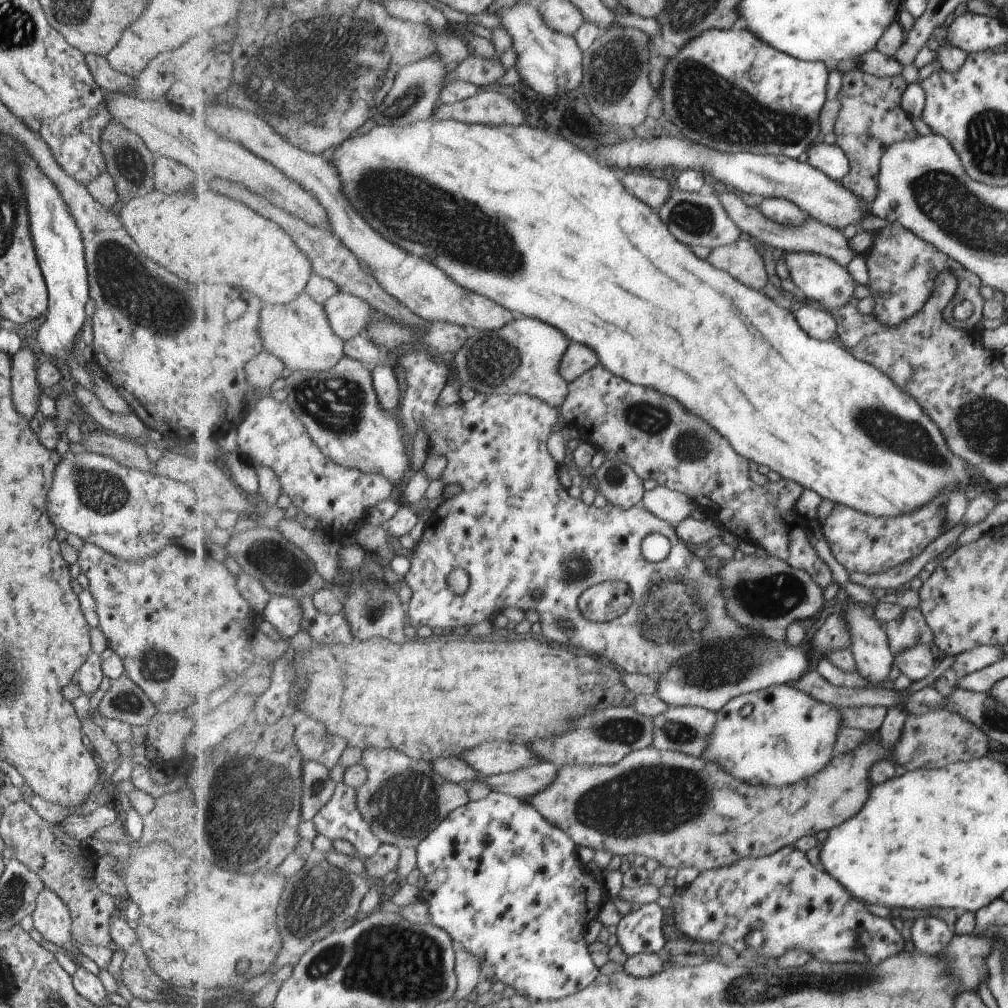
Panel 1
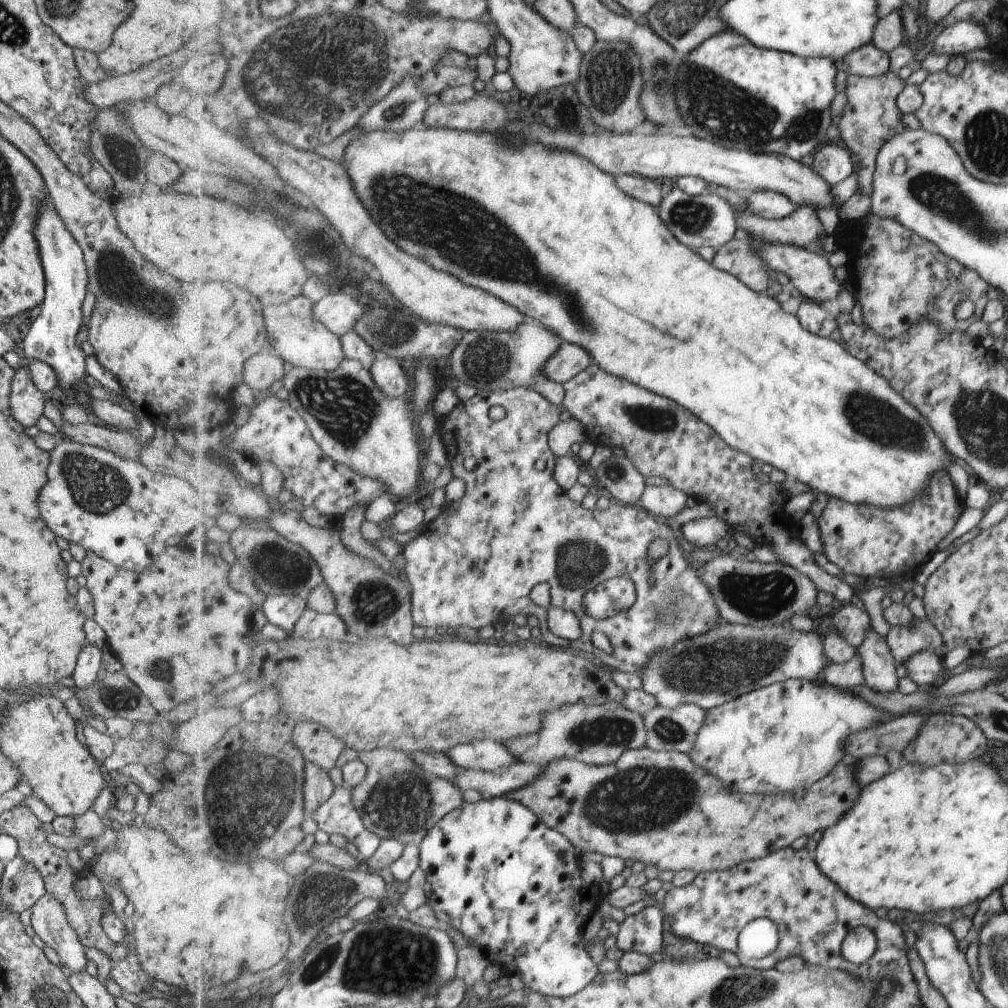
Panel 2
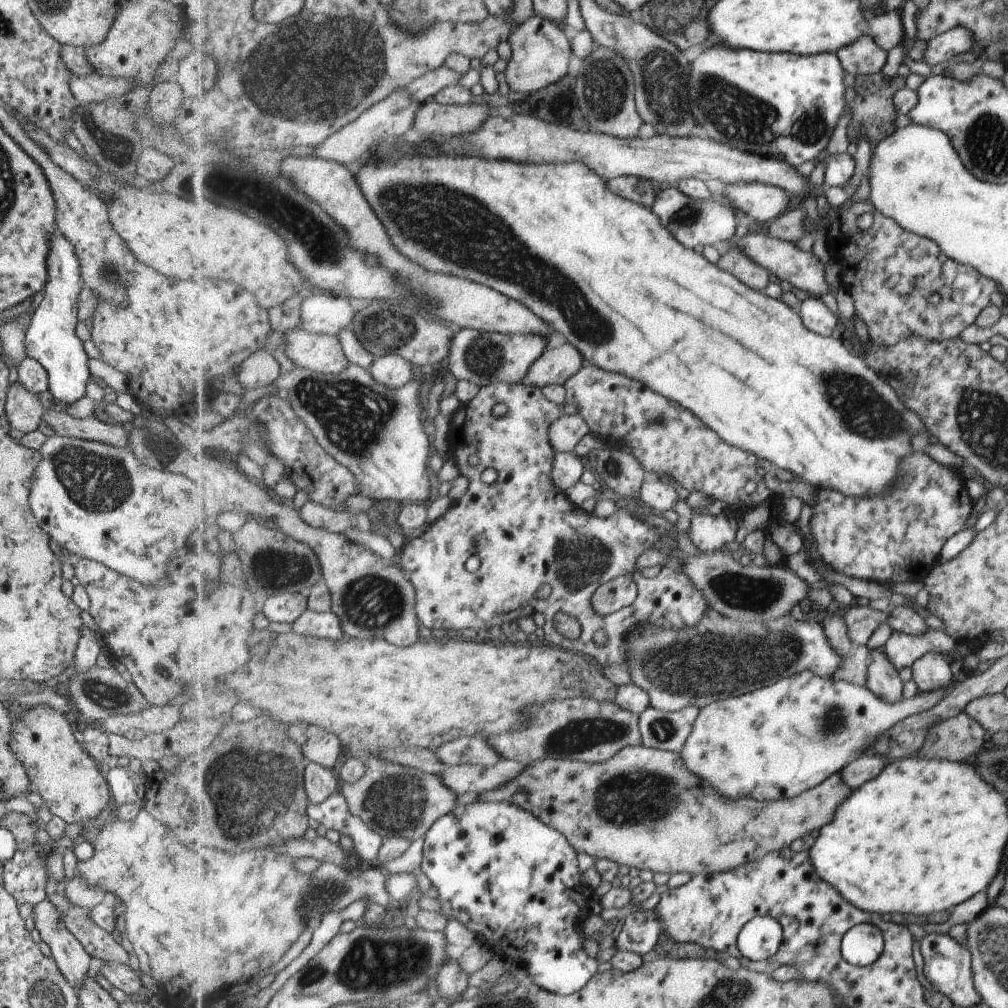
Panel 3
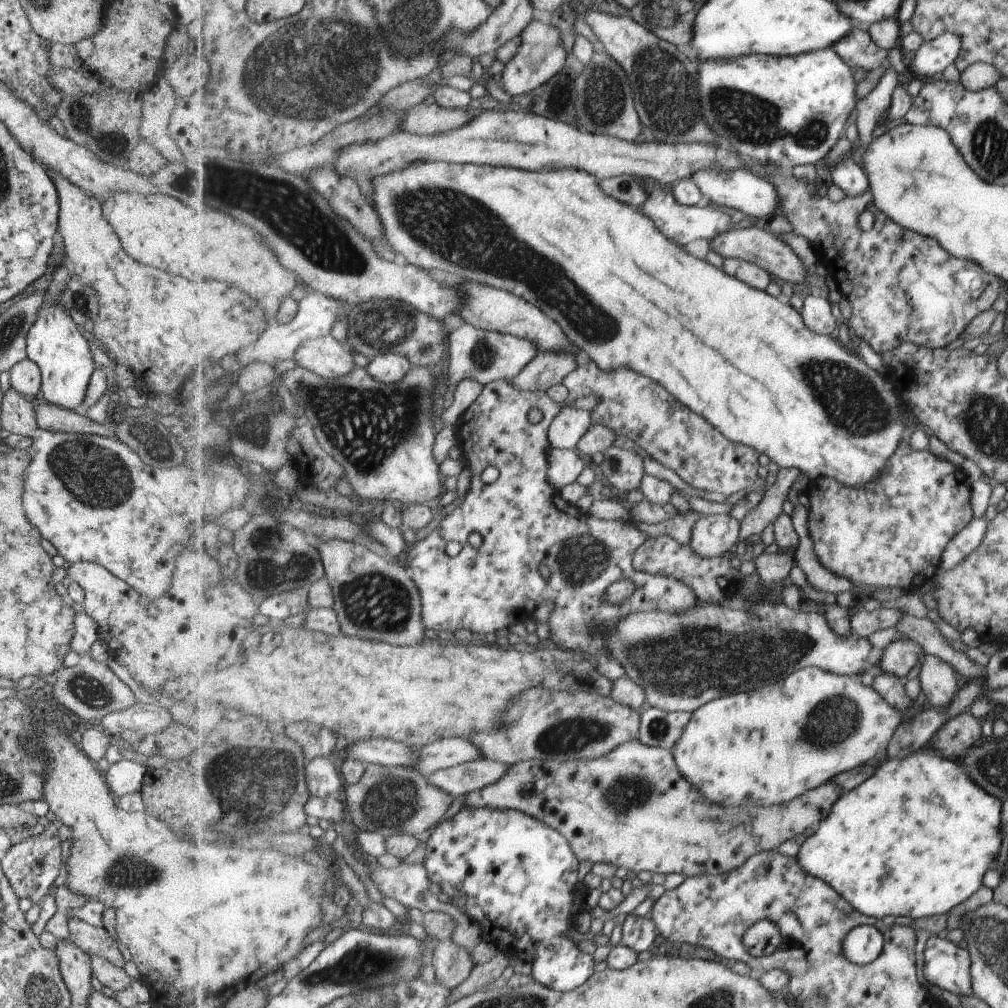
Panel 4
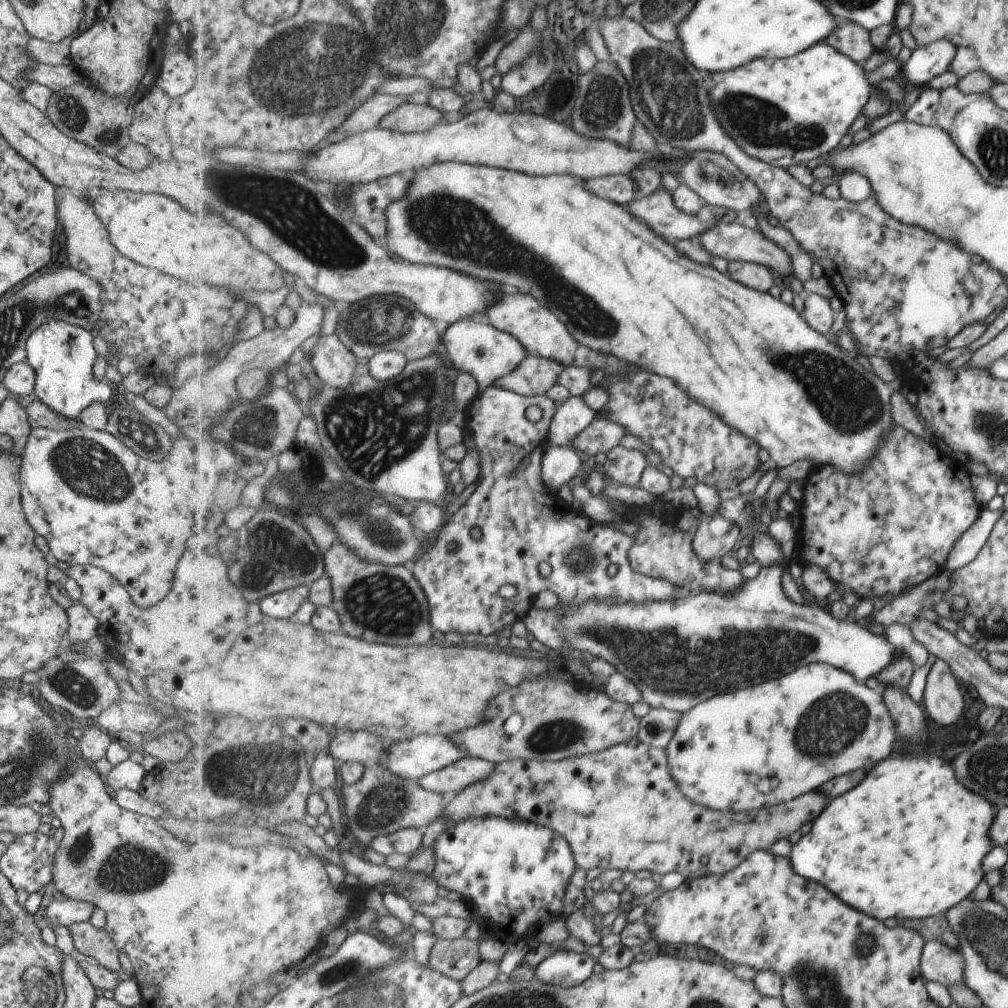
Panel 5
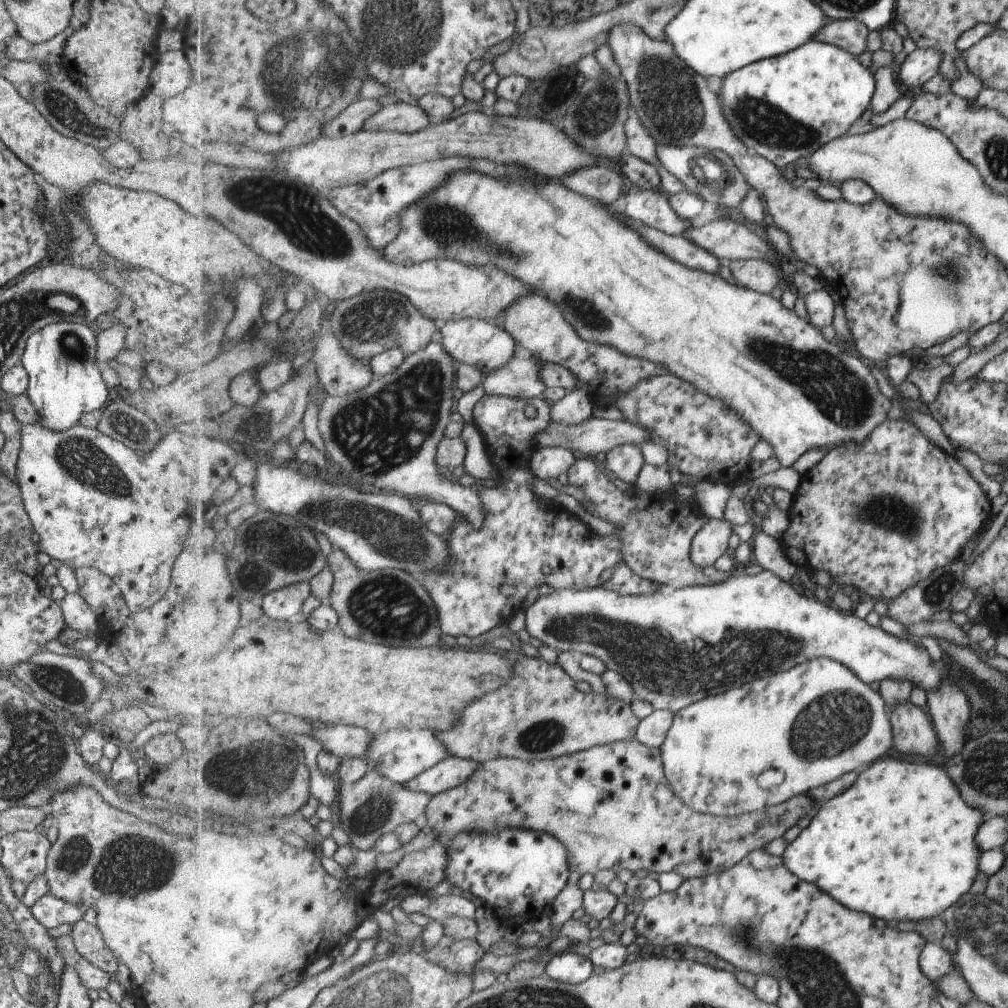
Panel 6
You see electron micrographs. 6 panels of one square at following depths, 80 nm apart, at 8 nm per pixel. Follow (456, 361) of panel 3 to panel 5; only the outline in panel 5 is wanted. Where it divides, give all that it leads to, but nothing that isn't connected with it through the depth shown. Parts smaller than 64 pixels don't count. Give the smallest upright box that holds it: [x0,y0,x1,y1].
[442,317,527,394]

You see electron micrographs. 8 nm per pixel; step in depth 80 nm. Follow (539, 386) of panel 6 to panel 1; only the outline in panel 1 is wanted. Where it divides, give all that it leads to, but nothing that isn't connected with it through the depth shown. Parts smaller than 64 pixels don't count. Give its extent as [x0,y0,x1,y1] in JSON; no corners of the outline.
[559,342,599,383]

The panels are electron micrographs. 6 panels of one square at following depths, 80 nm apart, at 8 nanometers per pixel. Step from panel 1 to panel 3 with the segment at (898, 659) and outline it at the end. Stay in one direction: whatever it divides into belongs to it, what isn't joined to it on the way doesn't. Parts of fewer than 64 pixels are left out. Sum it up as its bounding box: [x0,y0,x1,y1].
[911,652,951,692]

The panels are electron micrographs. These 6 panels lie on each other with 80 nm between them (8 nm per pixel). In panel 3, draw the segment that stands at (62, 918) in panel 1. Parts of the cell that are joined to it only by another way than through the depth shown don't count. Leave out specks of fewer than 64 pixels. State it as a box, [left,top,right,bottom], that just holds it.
[31,898,94,991]

